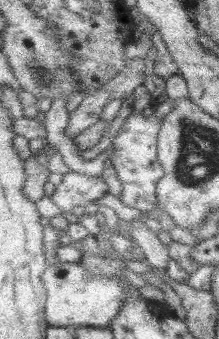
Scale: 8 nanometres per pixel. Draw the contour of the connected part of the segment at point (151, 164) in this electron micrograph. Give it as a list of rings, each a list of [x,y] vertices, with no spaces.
[[[154,107],[142,112],[132,111],[125,118],[123,126],[111,142],[111,152],[108,157],[111,167],[115,170],[117,179],[121,183],[119,201],[125,207],[133,208],[141,213],[153,211],[157,206],[156,183],[163,176],[163,170],[157,161],[156,154],[156,139],[162,118],[155,116],[153,110]]]

